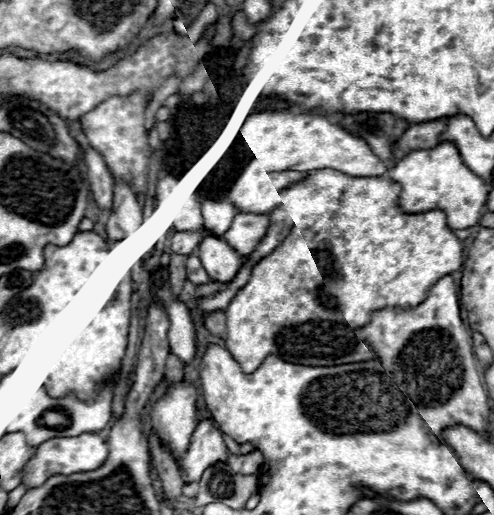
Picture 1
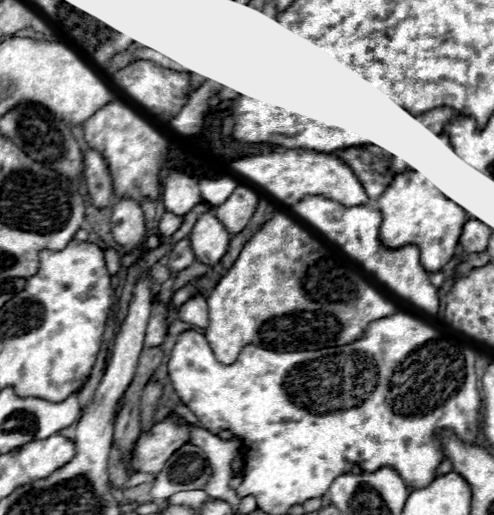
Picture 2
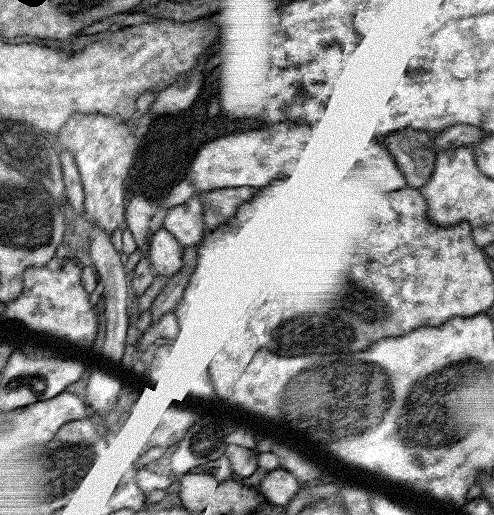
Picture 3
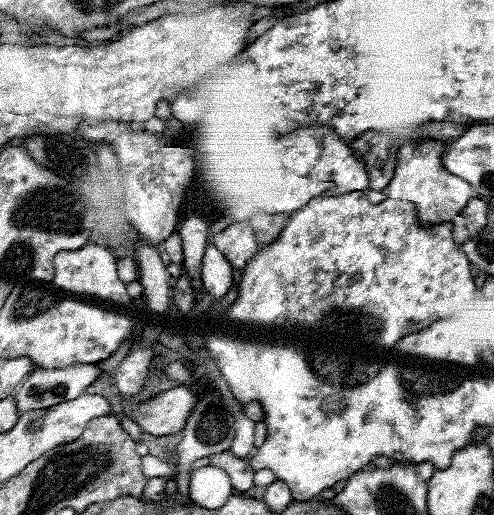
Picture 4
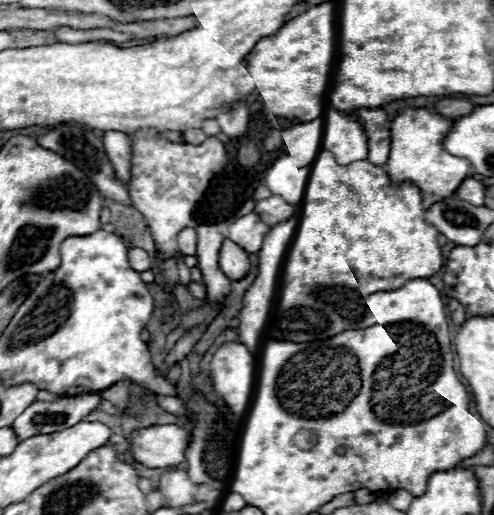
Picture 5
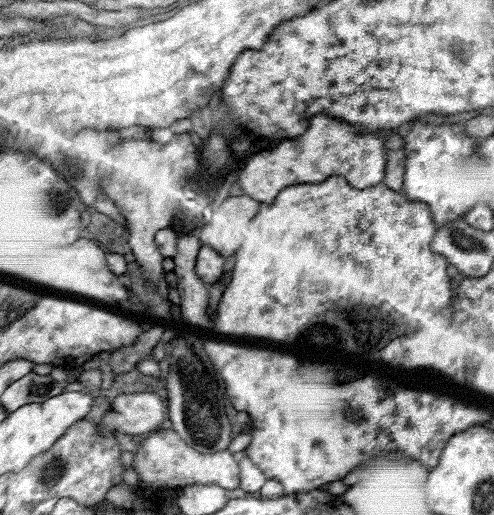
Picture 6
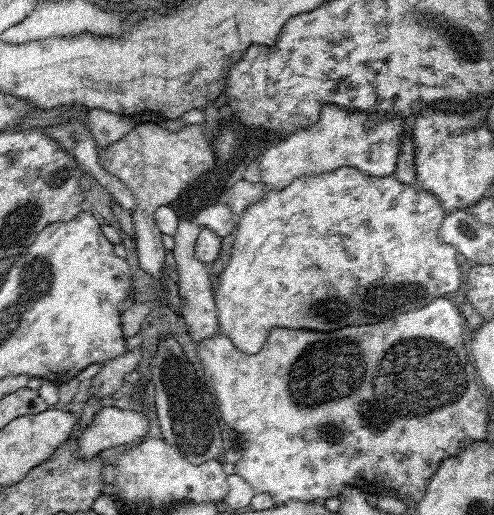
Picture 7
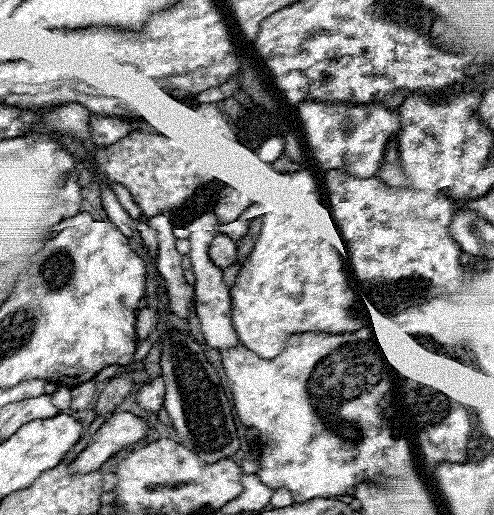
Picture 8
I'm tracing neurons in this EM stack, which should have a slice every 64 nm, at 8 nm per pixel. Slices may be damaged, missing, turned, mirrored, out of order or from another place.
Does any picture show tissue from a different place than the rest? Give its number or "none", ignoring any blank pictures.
none

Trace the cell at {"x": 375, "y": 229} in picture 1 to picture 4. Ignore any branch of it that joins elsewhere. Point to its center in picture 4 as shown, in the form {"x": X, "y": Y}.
{"x": 340, "y": 284}

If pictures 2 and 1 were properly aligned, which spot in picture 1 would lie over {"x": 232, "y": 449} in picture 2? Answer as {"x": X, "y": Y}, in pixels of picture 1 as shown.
{"x": 253, "y": 466}

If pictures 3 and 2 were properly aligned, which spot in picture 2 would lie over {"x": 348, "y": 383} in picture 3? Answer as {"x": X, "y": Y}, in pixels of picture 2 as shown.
{"x": 340, "y": 368}

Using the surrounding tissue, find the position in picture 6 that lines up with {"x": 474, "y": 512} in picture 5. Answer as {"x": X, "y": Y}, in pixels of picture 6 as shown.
{"x": 488, "y": 477}

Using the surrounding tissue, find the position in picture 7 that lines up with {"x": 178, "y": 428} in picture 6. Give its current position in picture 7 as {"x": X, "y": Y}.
{"x": 167, "y": 443}

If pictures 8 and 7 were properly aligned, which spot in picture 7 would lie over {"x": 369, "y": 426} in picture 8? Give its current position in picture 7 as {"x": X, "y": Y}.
{"x": 347, "y": 426}

